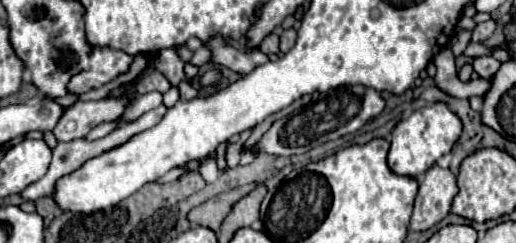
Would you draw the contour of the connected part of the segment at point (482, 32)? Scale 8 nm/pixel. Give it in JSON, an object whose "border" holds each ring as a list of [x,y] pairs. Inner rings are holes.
{"border":[[[489,20],[489,22],[483,22],[483,24],[477,24],[475,30],[473,30],[473,40],[475,40],[475,42],[485,42],[487,38],[493,36],[495,28],[497,28],[497,22],[495,22],[495,20]]]}

